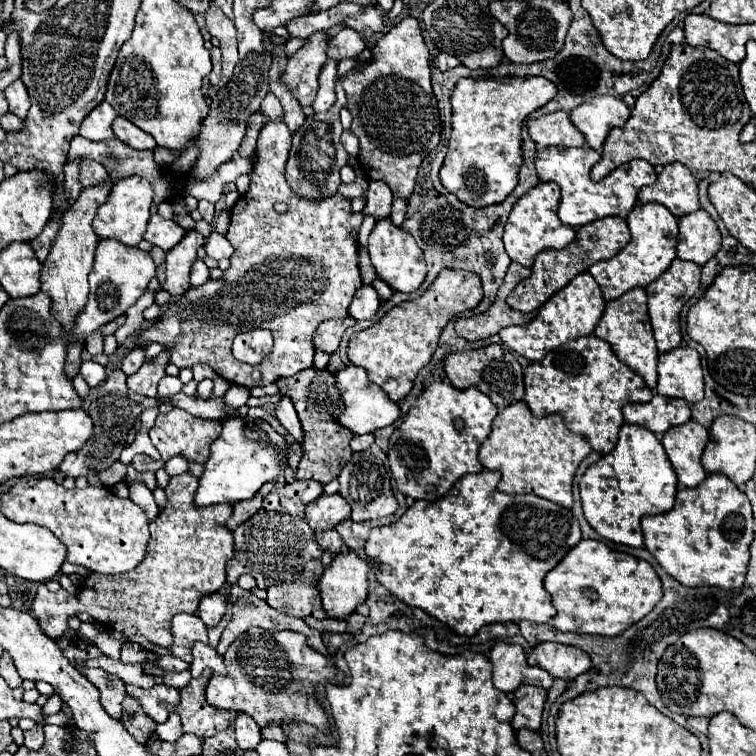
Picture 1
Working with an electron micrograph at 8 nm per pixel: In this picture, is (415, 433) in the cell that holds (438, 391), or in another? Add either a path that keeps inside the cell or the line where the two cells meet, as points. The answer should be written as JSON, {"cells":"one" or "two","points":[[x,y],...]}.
{"cells":"one","points":[[420,423],[410,427]]}

